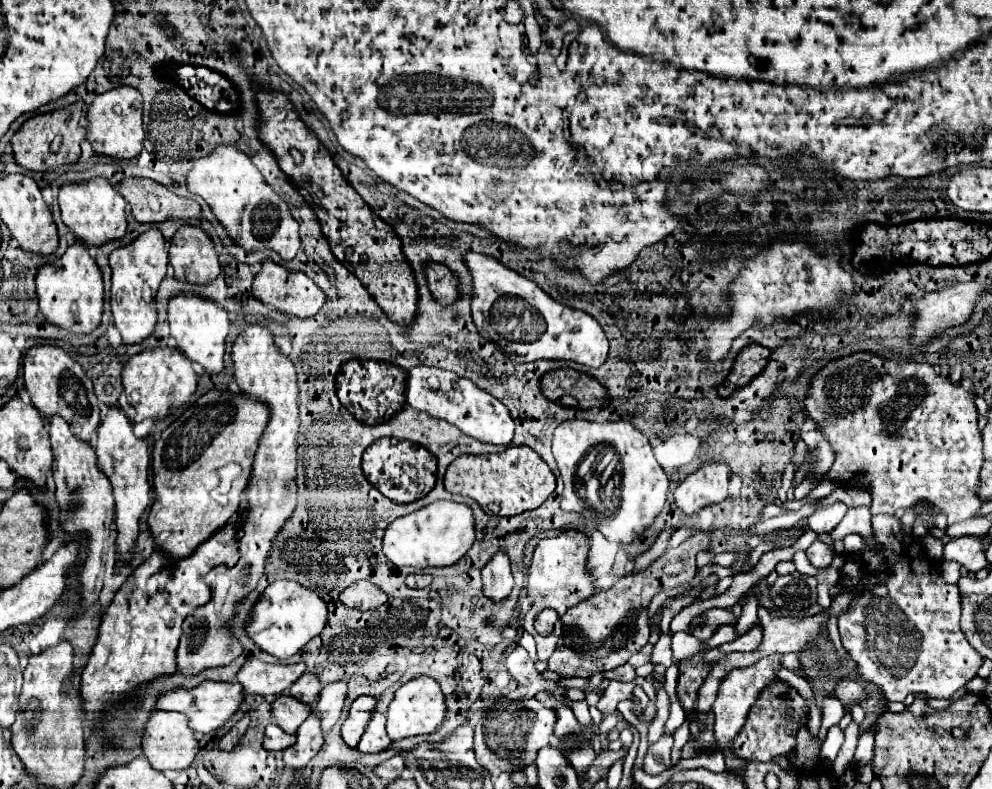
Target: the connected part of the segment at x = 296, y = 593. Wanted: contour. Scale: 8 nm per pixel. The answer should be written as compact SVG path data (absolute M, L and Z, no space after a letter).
M274 581L264 589L262 599L254 603L244 631L262 651L284 661L298 653L312 637L316 637L324 629L326 621L326 603L314 591L302 587L296 581Z

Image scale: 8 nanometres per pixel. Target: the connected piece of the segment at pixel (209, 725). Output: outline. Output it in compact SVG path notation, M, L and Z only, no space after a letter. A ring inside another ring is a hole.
M202 681L200 685L192 689L176 687L170 689L156 699L156 709L164 711L178 711L188 717L188 725L196 733L212 733L218 727L222 727L238 709L242 701L242 685L232 685L232 683L216 683L216 681Z

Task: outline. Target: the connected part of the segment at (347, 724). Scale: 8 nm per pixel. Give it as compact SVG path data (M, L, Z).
M372 697L354 699L354 703L350 705L350 711L348 711L348 717L342 725L342 739L346 745L350 745L350 747L358 745L360 735L364 733L364 729L368 725L370 713L374 711L374 705L376 705L376 701Z

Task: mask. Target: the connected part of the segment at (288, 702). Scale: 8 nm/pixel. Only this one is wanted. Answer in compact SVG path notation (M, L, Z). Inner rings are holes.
M280 695L272 701L272 717L286 733L296 733L296 729L308 719L310 705L296 701L292 695Z

